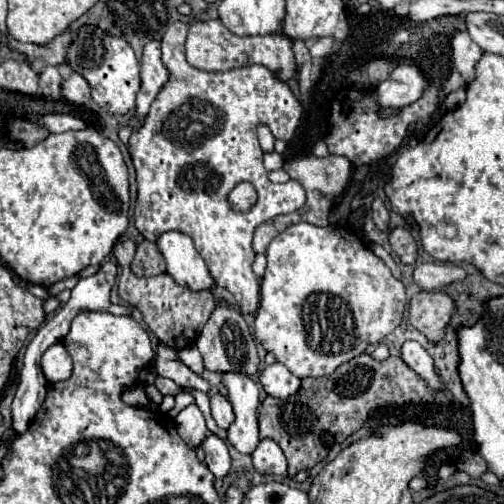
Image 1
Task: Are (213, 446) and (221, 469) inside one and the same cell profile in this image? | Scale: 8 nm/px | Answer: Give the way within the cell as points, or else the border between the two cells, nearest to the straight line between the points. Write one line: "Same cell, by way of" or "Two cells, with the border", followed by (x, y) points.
Same cell, by way of (223, 456)

